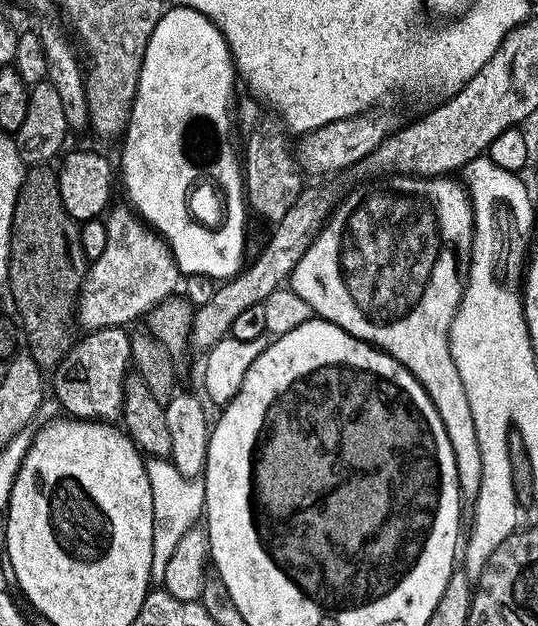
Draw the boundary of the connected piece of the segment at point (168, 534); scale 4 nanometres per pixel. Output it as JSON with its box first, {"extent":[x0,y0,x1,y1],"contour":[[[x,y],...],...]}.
{"extent":[145,458,205,585],"contour":[[[149,458],[145,462],[148,480],[150,481],[151,497],[154,500],[154,548],[151,550],[151,579],[156,585],[163,584],[167,562],[174,553],[184,533],[197,524],[197,519],[204,511],[205,481],[203,476],[192,479],[185,477],[171,460]]]}

